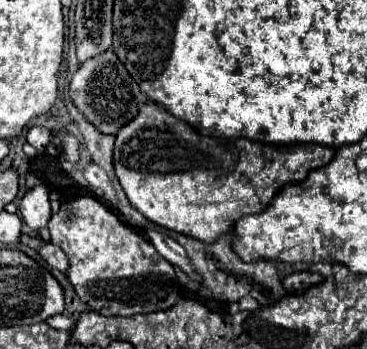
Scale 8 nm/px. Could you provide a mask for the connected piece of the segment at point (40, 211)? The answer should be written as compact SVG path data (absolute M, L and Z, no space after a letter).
M35 186L31 188L23 200L21 200L21 216L25 220L25 224L33 230L39 232L41 228L47 226L49 218L51 218L51 204L49 204L49 192L45 186Z

